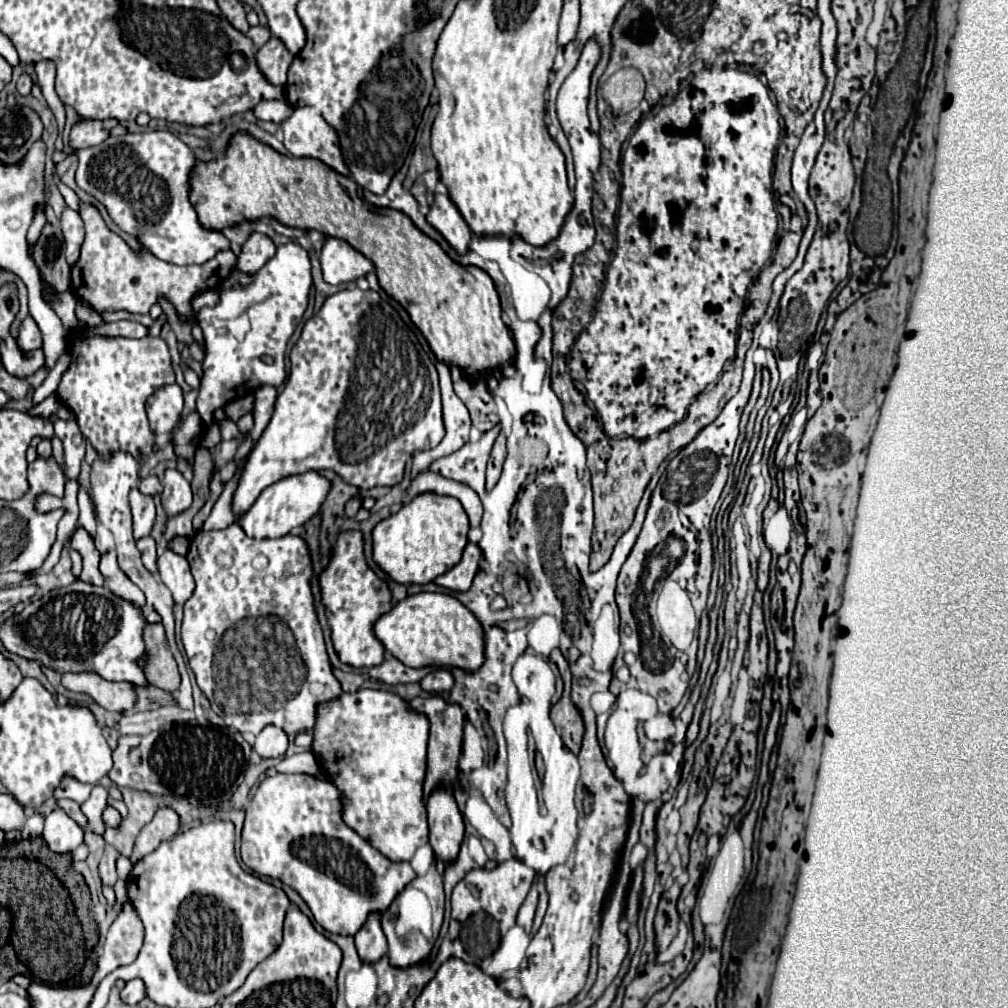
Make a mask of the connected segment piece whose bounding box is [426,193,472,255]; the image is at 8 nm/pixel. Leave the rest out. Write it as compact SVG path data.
M442 193L442 195L434 197L434 203L432 203L430 213L428 213L426 219L436 231L440 231L444 235L444 239L460 255L464 255L468 251L472 231L470 231L468 223L464 221L462 213L458 211L458 207L454 205L454 201L450 199L448 193Z

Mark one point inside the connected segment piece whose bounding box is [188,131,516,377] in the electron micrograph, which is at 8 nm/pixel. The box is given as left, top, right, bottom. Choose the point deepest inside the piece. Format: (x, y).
(457, 309)

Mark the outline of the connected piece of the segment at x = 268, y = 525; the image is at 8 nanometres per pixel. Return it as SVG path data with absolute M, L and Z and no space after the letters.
M308 471L302 475L284 477L270 487L266 487L254 505L238 517L238 525L244 529L248 537L266 539L266 537L282 537L292 529L304 525L312 515L316 515L330 491L330 481L318 471Z

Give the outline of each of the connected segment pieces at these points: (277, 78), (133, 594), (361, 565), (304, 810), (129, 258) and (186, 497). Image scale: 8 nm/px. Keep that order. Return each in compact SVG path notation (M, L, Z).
M274 37L256 53L256 63L258 63L260 73L272 85L278 85L278 87L286 85L286 73L288 73L292 59L294 57L288 53L288 49L282 45L282 41L278 41Z
M106 553L102 555L102 561L100 561L100 573L104 575L104 585L120 599L126 599L130 601L132 605L136 605L138 609L144 609L146 605L146 597L142 593L142 589L138 585L134 585L126 573L118 567L116 563L116 553Z
M360 531L340 533L334 547L334 557L328 569L320 575L322 603L326 607L328 625L332 629L332 643L342 663L352 667L374 667L384 661L384 647L374 637L372 625L382 613L392 609L388 585L366 565Z
M276 773L276 775L272 775L272 777L266 777L266 779L258 785L258 789L256 789L252 801L250 801L248 807L246 807L246 821L244 821L244 827L242 827L242 849L240 849L240 851L242 851L242 861L244 861L250 869L254 869L258 875L268 875L268 877L280 879L282 883L286 883L286 885L290 885L294 891L298 891L298 895L300 895L300 897L306 901L306 905L310 907L310 911L312 911L312 915L314 915L314 921L316 921L318 925L322 925L326 931L330 931L330 933L356 935L356 931L364 925L366 917L368 917L372 911L380 911L380 913L386 911L386 909L390 907L390 903L394 901L394 897L416 877L416 873L414 873L414 869L410 867L410 863L394 863L394 861L382 857L382 853L378 853L368 841L364 841L362 837L358 837L358 833L354 833L354 829L346 829L346 823L342 821L340 811L342 811L342 795L338 793L338 789L334 789L334 785L330 785L330 781L322 781L322 779L314 777L314 775L282 775L282 773Z
M92 203L80 205L80 217L86 227L86 239L80 249L80 259L72 265L70 287L76 299L88 303L98 313L124 309L130 313L144 315L150 311L154 303L158 303L158 297L164 297L174 305L178 315L182 315L190 325L194 325L196 317L192 309L192 299L198 293L210 289L216 291L230 277L230 271L234 271L237 264L237 256L231 250L225 250L218 252L214 259L202 265L178 267L160 261L142 245L138 253L130 249L120 235L116 235L106 227L106 221Z
M166 469L162 487L164 487L162 505L170 517L178 515L190 507L190 503L192 503L190 483L184 479L184 475L178 469Z

